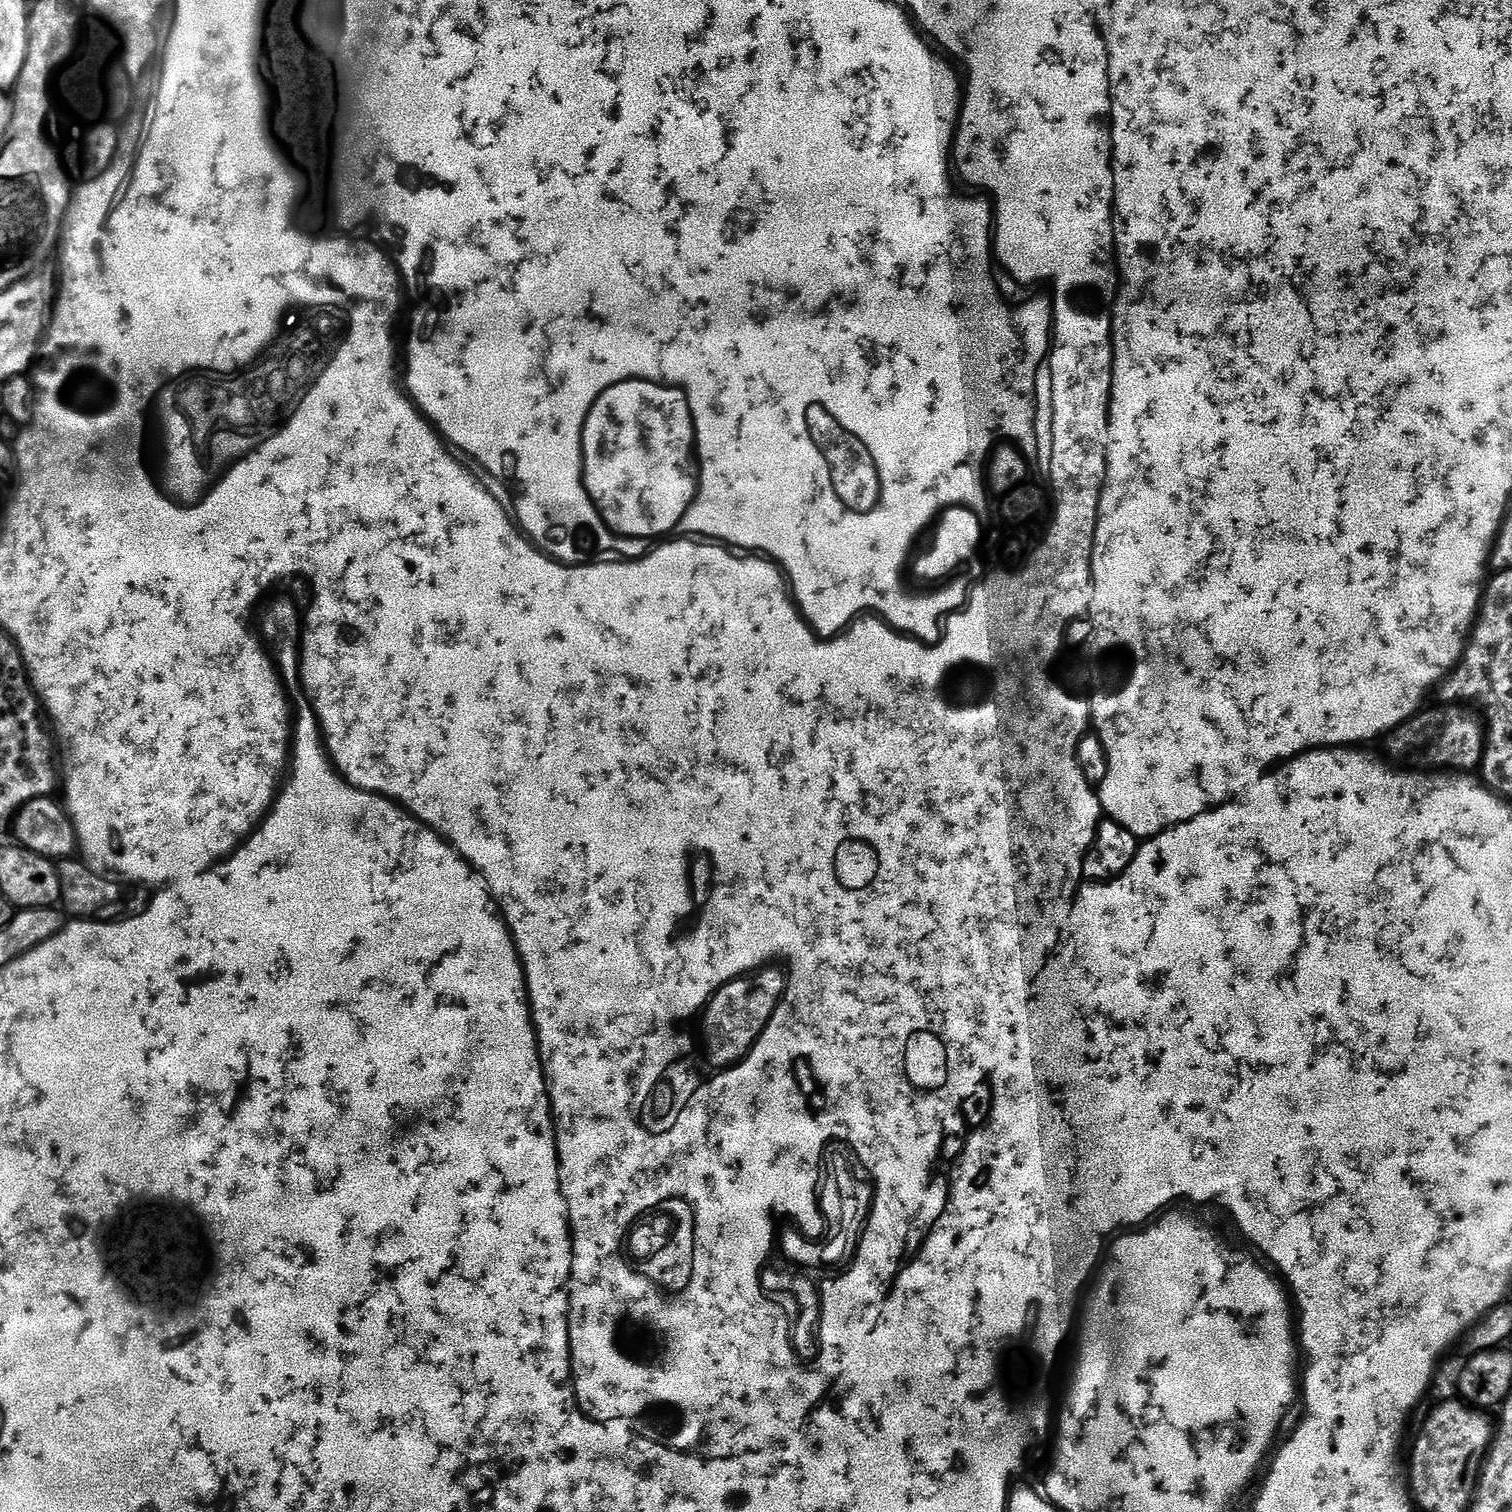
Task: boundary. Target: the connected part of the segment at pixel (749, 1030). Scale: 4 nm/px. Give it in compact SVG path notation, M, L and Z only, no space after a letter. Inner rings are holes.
M767 964L745 974L719 989L711 997L704 1012L704 1043L709 1061L720 1068L741 1061L768 1025L787 984L785 971L776 964Z

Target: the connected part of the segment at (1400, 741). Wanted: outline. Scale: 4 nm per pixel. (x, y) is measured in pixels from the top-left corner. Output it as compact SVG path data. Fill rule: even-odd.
M1440 706L1444 708L1432 708L1421 710L1407 720L1405 724L1399 724L1394 731L1383 737L1383 755L1387 757L1393 765L1403 766L1408 770L1451 770L1456 774L1468 774L1479 769L1480 759L1484 757L1484 733L1481 721L1476 720L1468 712L1463 712L1460 706Z

